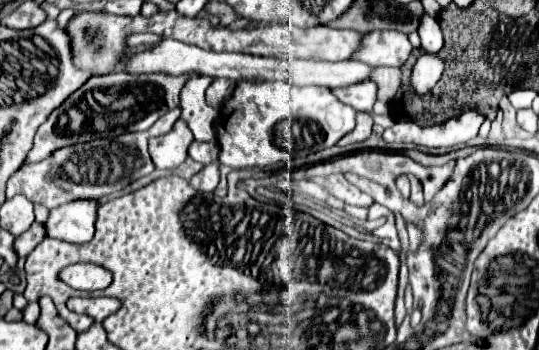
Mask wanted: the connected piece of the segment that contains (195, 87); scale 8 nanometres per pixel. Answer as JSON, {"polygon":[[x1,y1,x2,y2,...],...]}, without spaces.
{"polygon":[[199,76,188,80,180,94,180,106,182,106,182,120,186,120,188,128,192,130,196,140,216,140,214,132,214,120,218,112,208,106,204,98,204,90,210,86,214,78]]}

